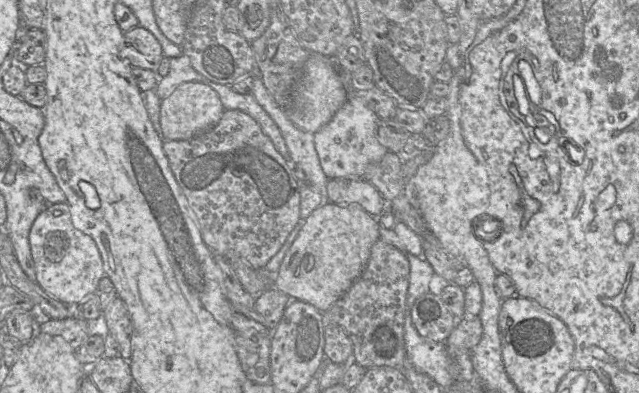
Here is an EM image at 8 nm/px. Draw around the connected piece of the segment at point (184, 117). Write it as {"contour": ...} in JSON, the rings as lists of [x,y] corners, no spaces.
{"contour":[[[184,82],[170,96],[161,100],[160,126],[164,140],[186,140],[213,128],[224,112],[217,93],[209,86],[197,82]]]}

